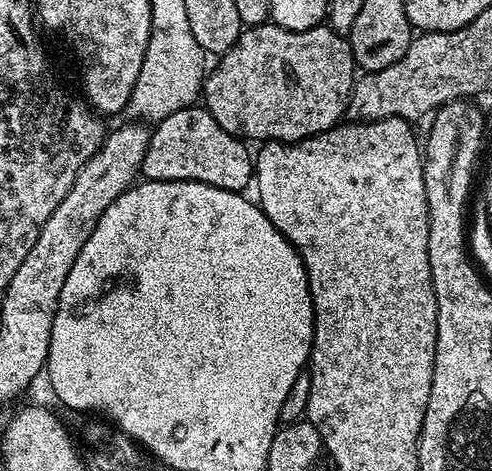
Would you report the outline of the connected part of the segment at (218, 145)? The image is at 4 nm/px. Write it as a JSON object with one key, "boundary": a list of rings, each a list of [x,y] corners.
{"boundary":[[[204,106],[184,107],[171,113],[152,128],[147,153],[143,157],[141,175],[146,180],[199,181],[207,185],[215,185],[219,189],[244,192],[245,186],[248,183],[250,186],[255,179],[255,159],[251,151],[249,155],[249,151],[244,145],[246,146],[238,136],[227,133],[227,129],[223,129],[223,125],[219,125],[219,121],[215,121],[215,117],[211,117],[211,113],[206,111]]]}

